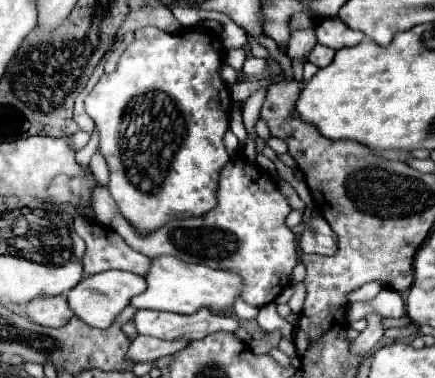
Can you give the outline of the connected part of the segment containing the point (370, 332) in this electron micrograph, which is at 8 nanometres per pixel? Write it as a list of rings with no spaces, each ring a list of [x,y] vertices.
[[[370,315],[366,317],[366,321],[368,321],[368,327],[350,345],[350,353],[354,353],[356,357],[364,357],[384,335],[384,329],[380,325],[382,321],[380,315]]]

